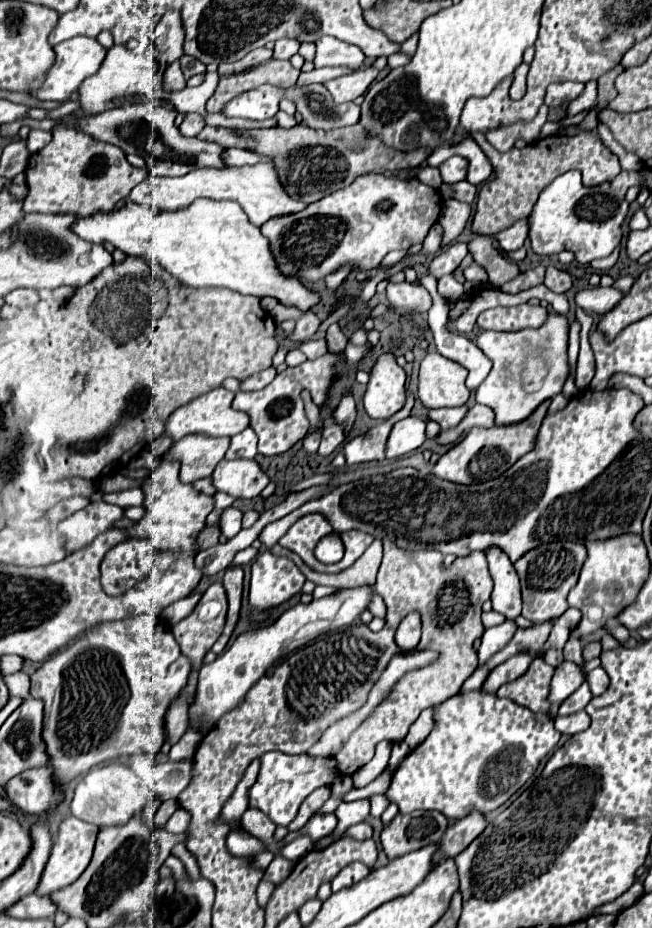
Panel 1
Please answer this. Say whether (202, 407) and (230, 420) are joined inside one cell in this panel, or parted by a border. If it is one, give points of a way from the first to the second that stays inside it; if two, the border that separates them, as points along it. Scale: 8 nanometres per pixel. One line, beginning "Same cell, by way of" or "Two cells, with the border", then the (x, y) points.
Same cell, by way of (215, 418)

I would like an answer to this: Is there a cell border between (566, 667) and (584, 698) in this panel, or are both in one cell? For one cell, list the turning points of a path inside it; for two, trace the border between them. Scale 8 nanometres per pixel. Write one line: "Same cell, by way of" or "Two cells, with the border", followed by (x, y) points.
Two cells, with the border (557, 716), (560, 705), (572, 693), (574, 693), (576, 689), (578, 689), (578, 687), (583, 683), (583, 680), (585, 678)

